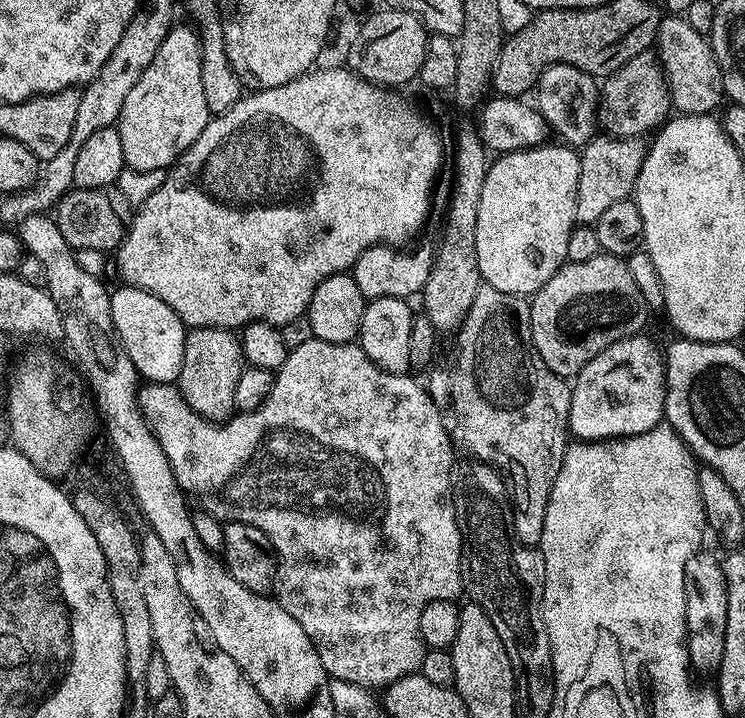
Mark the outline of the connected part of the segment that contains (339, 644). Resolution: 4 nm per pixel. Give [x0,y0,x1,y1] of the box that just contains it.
[138,338,464,690]

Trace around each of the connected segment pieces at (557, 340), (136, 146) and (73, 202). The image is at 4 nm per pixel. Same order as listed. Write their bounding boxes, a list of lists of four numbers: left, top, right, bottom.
[[530,254,650,378],[118,23,210,170],[54,186,130,254]]

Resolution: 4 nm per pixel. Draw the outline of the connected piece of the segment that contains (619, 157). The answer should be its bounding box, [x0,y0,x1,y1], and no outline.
[576,134,650,225]

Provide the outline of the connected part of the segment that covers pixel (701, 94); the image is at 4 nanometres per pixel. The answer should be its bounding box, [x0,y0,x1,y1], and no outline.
[654,14,725,116]

